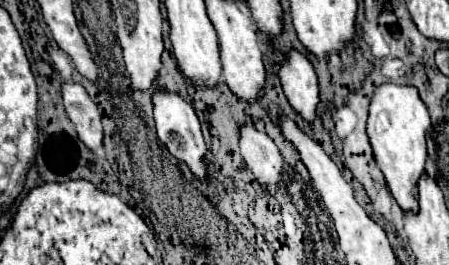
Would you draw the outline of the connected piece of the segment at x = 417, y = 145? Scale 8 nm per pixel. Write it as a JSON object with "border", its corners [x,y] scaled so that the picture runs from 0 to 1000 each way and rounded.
{"border":[[[860,309],[833,340],[815,498],[842,626],[860,672],[860,694],[895,792],[931,792],[931,672],[940,664],[949,619],[953,483],[958,438],[949,392],[935,377],[931,340],[922,325],[886,325]]]}

